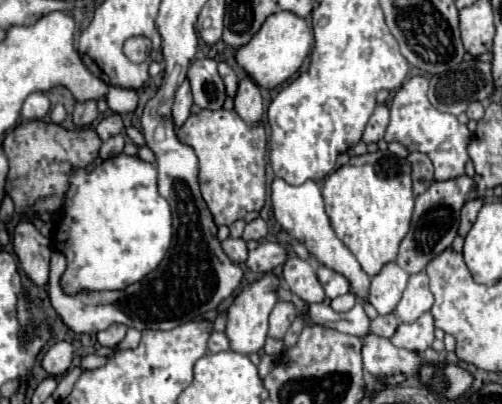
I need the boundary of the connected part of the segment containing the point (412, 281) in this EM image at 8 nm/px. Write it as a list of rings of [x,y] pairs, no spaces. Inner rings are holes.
[[[419,272],[409,278],[403,298],[395,308],[395,314],[401,322],[413,322],[421,314],[429,312],[431,306],[433,306],[433,294],[429,292],[429,278],[425,272]]]

